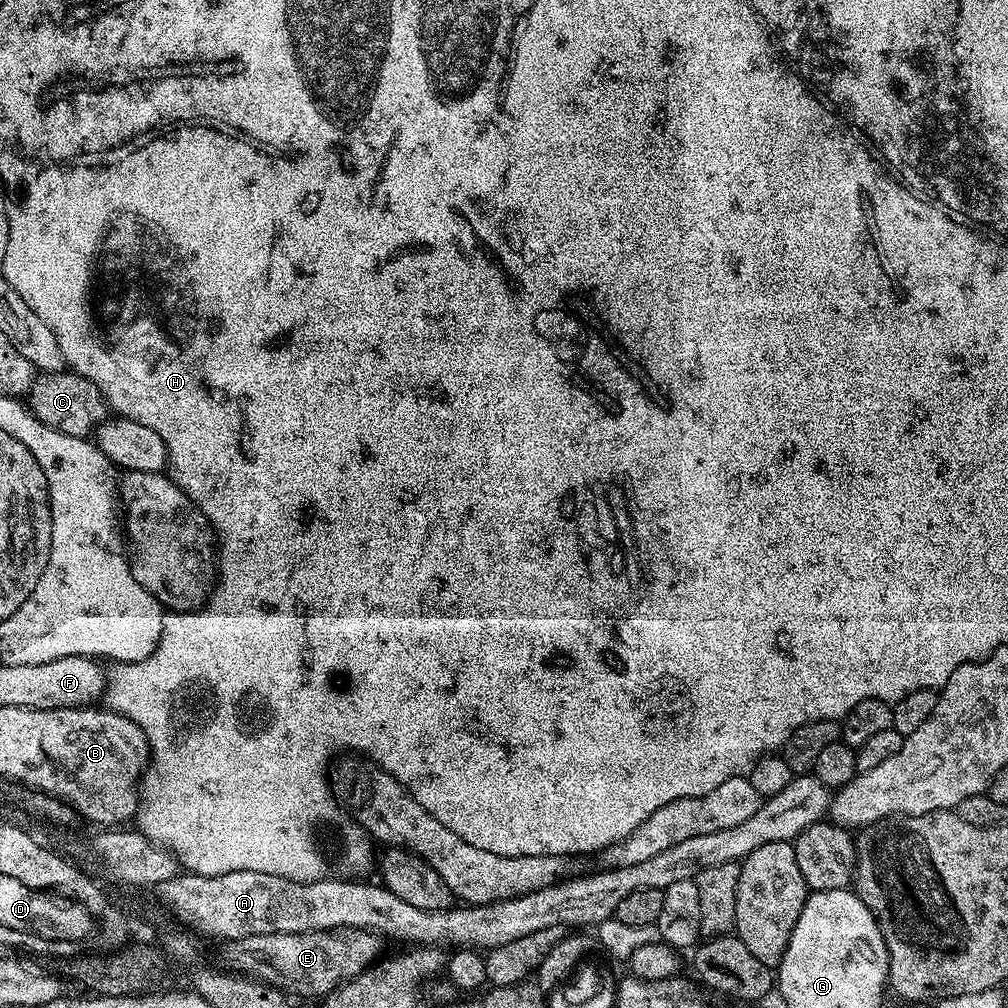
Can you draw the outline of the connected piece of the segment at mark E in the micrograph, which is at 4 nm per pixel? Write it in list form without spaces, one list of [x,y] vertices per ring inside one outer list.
[[[334,928],[331,932],[306,934],[258,934],[227,941],[223,945],[223,963],[233,973],[271,984],[285,993],[323,998],[381,959],[380,943],[381,937],[366,928]]]

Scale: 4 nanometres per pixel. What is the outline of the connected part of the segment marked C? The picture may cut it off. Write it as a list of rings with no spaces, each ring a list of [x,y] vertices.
[[[71,370],[37,375],[26,393],[26,404],[37,420],[67,436],[91,437],[110,416],[110,409],[98,386]]]

